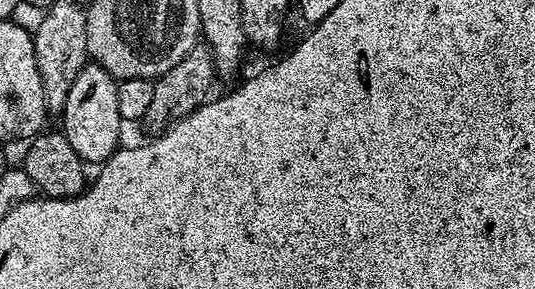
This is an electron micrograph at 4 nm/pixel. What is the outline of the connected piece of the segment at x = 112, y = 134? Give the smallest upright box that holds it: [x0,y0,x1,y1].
[62,63,122,163]

